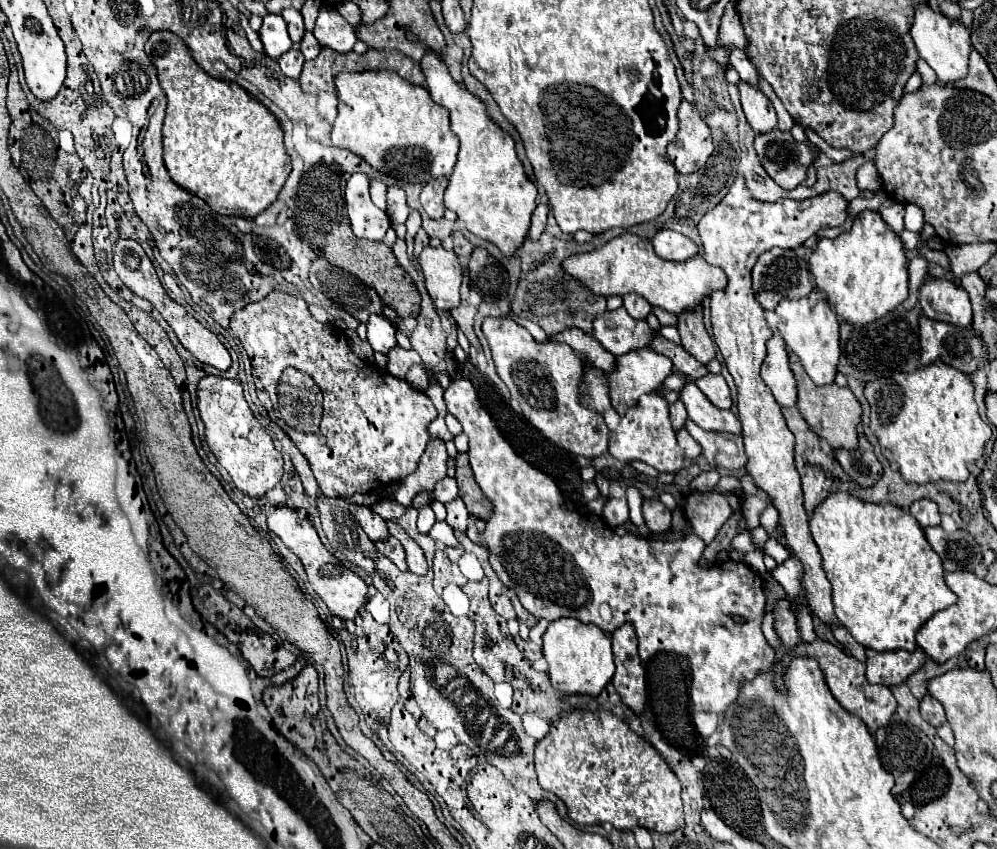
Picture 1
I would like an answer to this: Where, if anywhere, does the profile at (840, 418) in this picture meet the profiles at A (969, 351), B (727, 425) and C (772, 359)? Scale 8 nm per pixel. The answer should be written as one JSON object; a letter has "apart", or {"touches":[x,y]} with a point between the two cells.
{"A":"apart","B":"apart","C":{"touches":[793,375]}}

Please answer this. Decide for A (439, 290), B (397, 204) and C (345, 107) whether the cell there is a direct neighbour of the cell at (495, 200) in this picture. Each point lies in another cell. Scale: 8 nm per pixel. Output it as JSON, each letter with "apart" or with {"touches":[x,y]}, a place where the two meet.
{"A":"apart","B":"apart","C":{"touches":[449,125]}}

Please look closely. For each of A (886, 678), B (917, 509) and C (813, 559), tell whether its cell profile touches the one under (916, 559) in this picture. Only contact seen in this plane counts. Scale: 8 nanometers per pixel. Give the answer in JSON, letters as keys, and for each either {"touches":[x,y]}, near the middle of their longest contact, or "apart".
{"A":{"touches":[891,650]},"B":{"touches":[915,518]},"C":{"touches":[822,569]}}

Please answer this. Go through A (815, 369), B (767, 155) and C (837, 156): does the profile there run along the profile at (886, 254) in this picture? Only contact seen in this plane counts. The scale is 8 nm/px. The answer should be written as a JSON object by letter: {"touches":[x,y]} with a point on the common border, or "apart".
{"A":{"touches":[831,306]},"B":"apart","C":"apart"}

